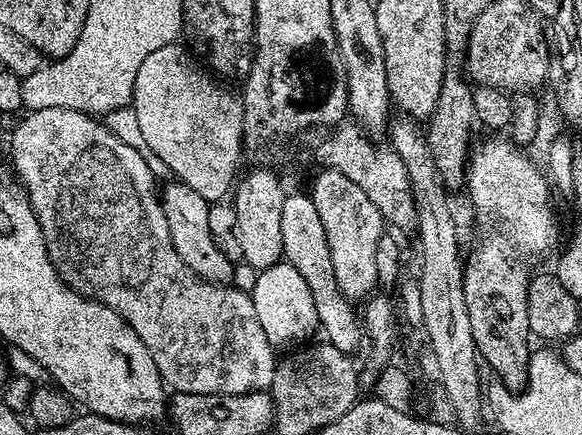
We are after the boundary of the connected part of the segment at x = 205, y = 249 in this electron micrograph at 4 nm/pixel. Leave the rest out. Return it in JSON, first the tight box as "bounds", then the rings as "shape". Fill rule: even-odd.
{"bounds":[160,180,235,283],"shape":[[[170,180],[160,194],[162,219],[166,222],[167,234],[176,256],[184,260],[184,264],[197,278],[206,282],[229,283],[234,276],[235,263],[218,247],[214,239],[214,230],[210,227],[211,203],[207,202],[200,192],[188,188],[183,182]],[[167,185],[167,186],[166,186]]]}

